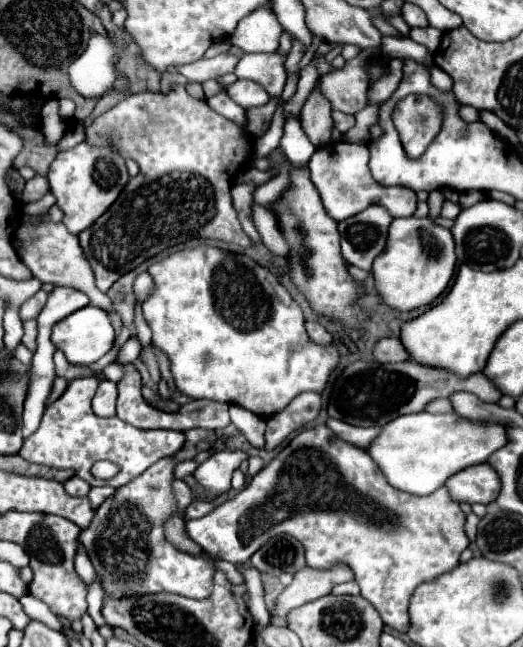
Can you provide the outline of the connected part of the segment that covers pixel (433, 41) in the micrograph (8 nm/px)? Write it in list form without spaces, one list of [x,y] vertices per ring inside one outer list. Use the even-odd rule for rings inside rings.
[[[426,26],[426,28],[410,28],[410,34],[408,34],[414,42],[418,44],[424,44],[430,52],[434,52],[438,46],[440,46],[440,38],[442,38],[442,32],[432,28],[432,26]]]

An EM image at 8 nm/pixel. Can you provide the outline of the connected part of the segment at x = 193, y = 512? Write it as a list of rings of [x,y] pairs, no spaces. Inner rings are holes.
[[[194,500],[186,510],[184,510],[184,514],[187,520],[201,518],[202,516],[206,516],[208,512],[212,510],[212,506],[210,506],[210,502],[202,502],[202,500]]]

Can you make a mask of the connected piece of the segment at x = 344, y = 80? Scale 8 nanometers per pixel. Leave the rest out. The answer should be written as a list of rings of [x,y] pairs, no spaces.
[[[376,48],[362,50],[356,58],[348,60],[344,68],[332,68],[328,74],[320,76],[318,88],[322,96],[332,104],[334,110],[356,114],[366,106],[368,92],[368,68],[366,64],[378,58]]]

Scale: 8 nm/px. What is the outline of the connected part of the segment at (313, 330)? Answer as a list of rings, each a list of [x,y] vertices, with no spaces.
[[[306,322],[306,332],[308,332],[310,340],[316,342],[316,344],[328,346],[328,344],[332,342],[332,336],[330,336],[318,322]]]

